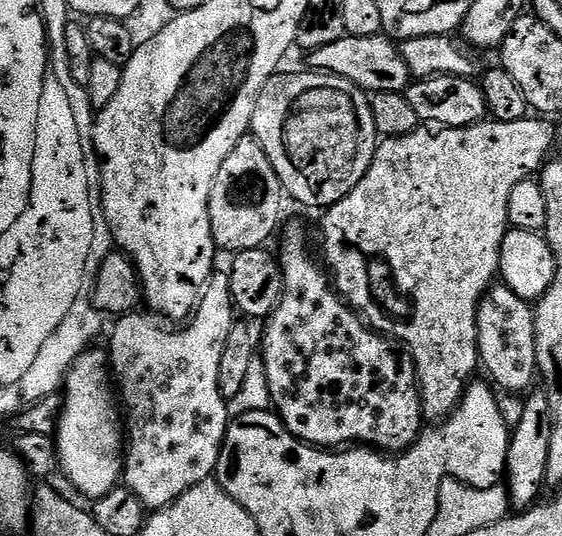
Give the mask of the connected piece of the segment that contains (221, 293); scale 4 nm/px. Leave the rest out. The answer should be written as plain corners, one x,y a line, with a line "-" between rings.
226,273
211,275
210,282
206,284
206,290
202,293
194,314
181,324
179,331
173,331
173,326
167,325
159,316
153,313
141,315
141,310
135,309
129,315
119,315
113,320
114,328
110,331
110,347
108,346
109,370
116,380
116,391
120,396
120,407
124,412
124,483
130,488
136,497
151,512
162,510
175,503
181,495
188,493
196,485
211,478
215,474
218,465
218,455
222,451
222,442
226,436
228,416
226,413
226,398
220,393
220,353
224,353
224,341
228,341
228,333
233,329
236,322
236,308
230,296
230,276

